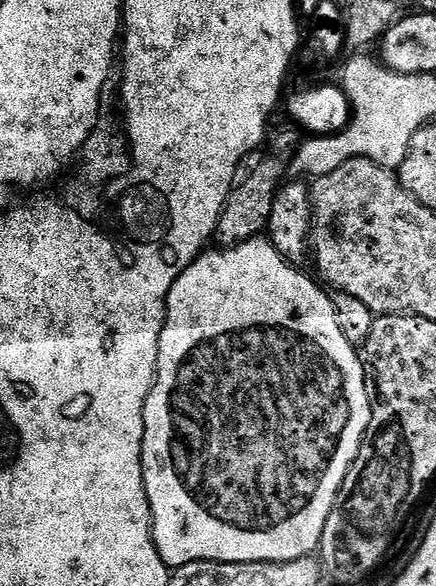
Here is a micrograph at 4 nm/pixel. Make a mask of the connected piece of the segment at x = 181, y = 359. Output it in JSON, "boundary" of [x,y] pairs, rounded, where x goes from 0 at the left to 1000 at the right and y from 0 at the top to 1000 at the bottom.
{"boundary":[[[587,404],[571,408],[562,415],[544,420],[518,420],[502,428],[463,427],[461,433],[401,480],[392,493],[388,510],[378,517],[378,560],[365,575],[365,609],[360,611],[360,645],[351,650],[351,662],[333,686],[333,703],[328,705],[328,759],[323,761],[323,799],[328,800],[328,821],[333,823],[333,840],[342,850],[342,867],[351,877],[351,922],[365,937],[365,951],[392,971],[404,971],[431,961],[468,961],[486,957],[491,961],[665,961],[679,954],[711,952],[734,935],[741,903],[750,896],[750,882],[759,882],[759,869],[768,862],[773,845],[782,840],[787,821],[805,800],[810,788],[819,785],[819,775],[828,765],[828,754],[846,735],[851,718],[851,683],[846,679],[846,662],[837,659],[837,625],[828,621],[828,609],[821,594],[787,575],[787,561],[773,546],[773,531],[764,526],[764,512],[750,502],[743,503],[695,464],[661,442],[651,442],[642,432],[626,423],[626,416],[615,406]]]}

